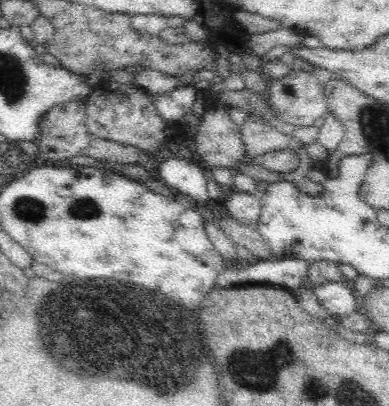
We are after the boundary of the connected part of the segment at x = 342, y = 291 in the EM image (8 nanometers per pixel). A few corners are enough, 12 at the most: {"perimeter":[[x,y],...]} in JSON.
{"perimeter":[[348,281],[312,287],[330,313],[346,317],[360,310]]}

